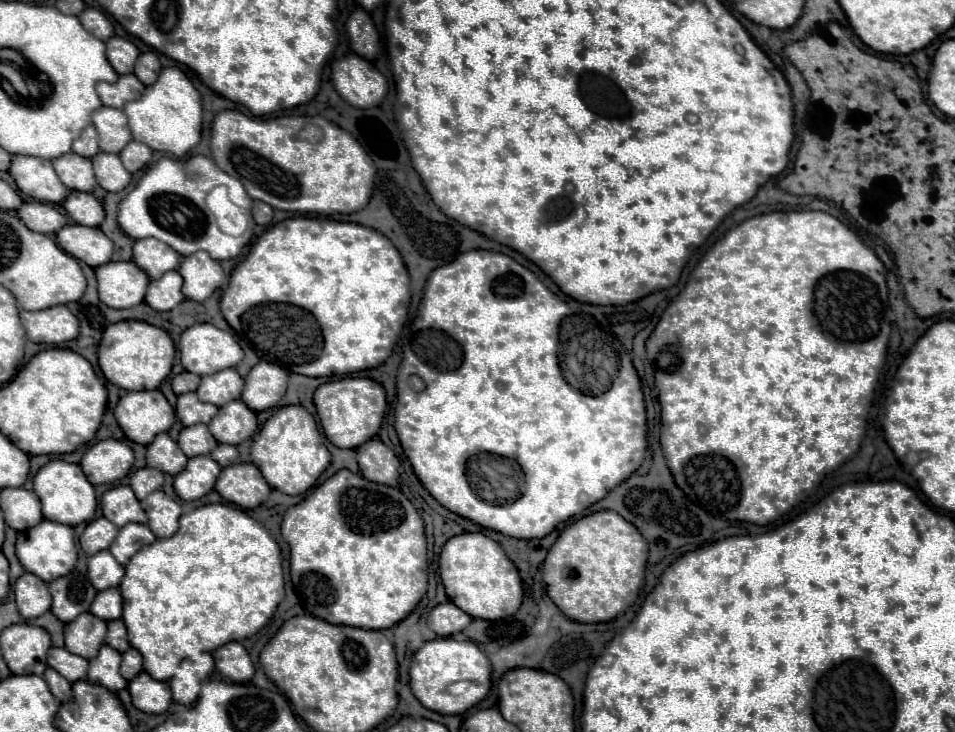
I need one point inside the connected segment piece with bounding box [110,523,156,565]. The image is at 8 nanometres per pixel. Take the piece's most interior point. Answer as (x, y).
(133, 537)

